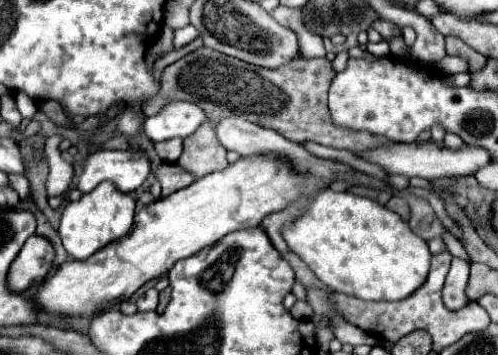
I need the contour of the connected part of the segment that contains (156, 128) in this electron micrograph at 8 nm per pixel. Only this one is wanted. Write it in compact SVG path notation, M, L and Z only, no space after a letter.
M172 101L156 117L144 121L144 133L150 141L168 141L188 137L204 123L204 111L194 103Z

